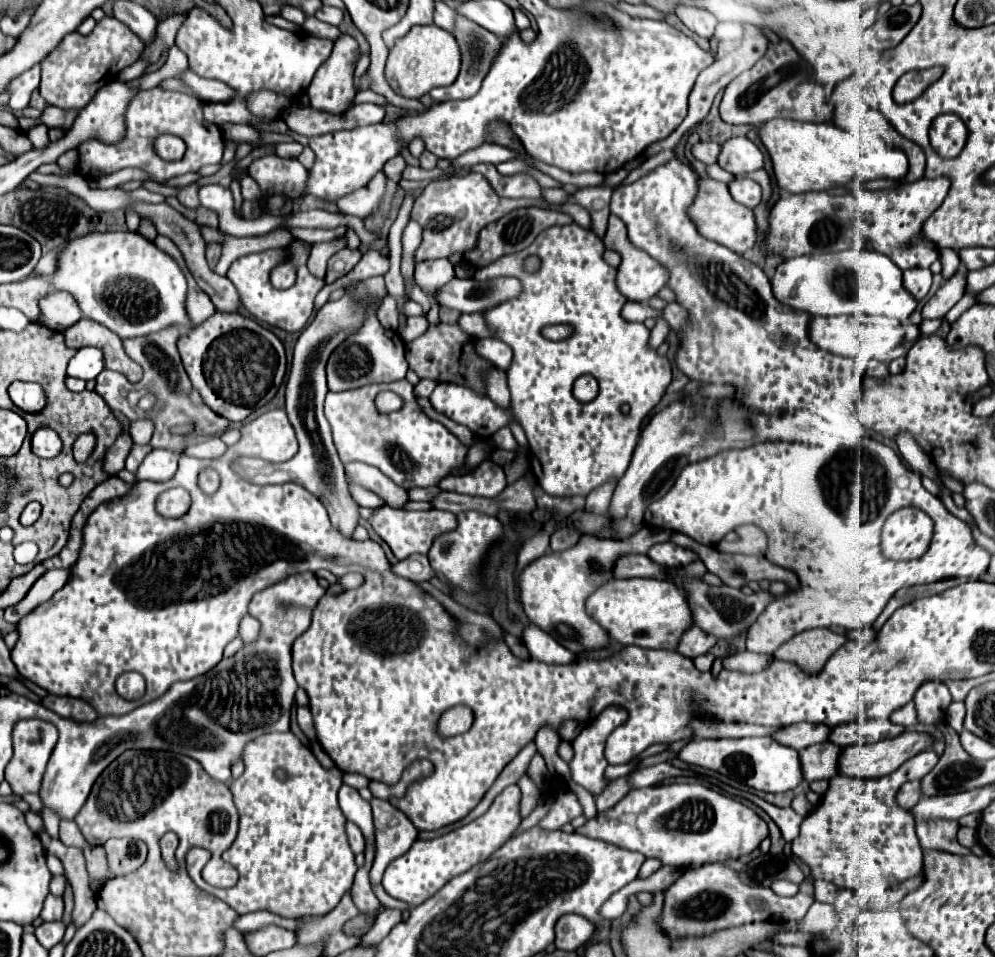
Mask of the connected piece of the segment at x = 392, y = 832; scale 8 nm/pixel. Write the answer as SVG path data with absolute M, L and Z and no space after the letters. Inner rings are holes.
M372 798L370 804L375 828L375 858L369 876L371 880L381 882L387 864L405 854L417 840L417 828L387 800Z

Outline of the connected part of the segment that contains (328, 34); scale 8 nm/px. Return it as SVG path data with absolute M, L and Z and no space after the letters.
M309 16L307 18L307 26L311 26L311 34L313 36L319 36L319 38L329 38L329 40L339 40L341 38L341 32L337 26L331 26L331 24L325 24L321 20L317 20L315 16Z

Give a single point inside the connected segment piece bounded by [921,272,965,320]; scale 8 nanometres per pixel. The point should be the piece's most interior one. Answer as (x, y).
(950, 293)

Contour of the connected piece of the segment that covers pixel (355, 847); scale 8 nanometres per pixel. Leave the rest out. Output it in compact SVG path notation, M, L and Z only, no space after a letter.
M347 822L347 836L349 836L349 844L351 844L351 850L355 854L361 854L365 850L365 838L359 830L359 826L355 826L353 822Z

